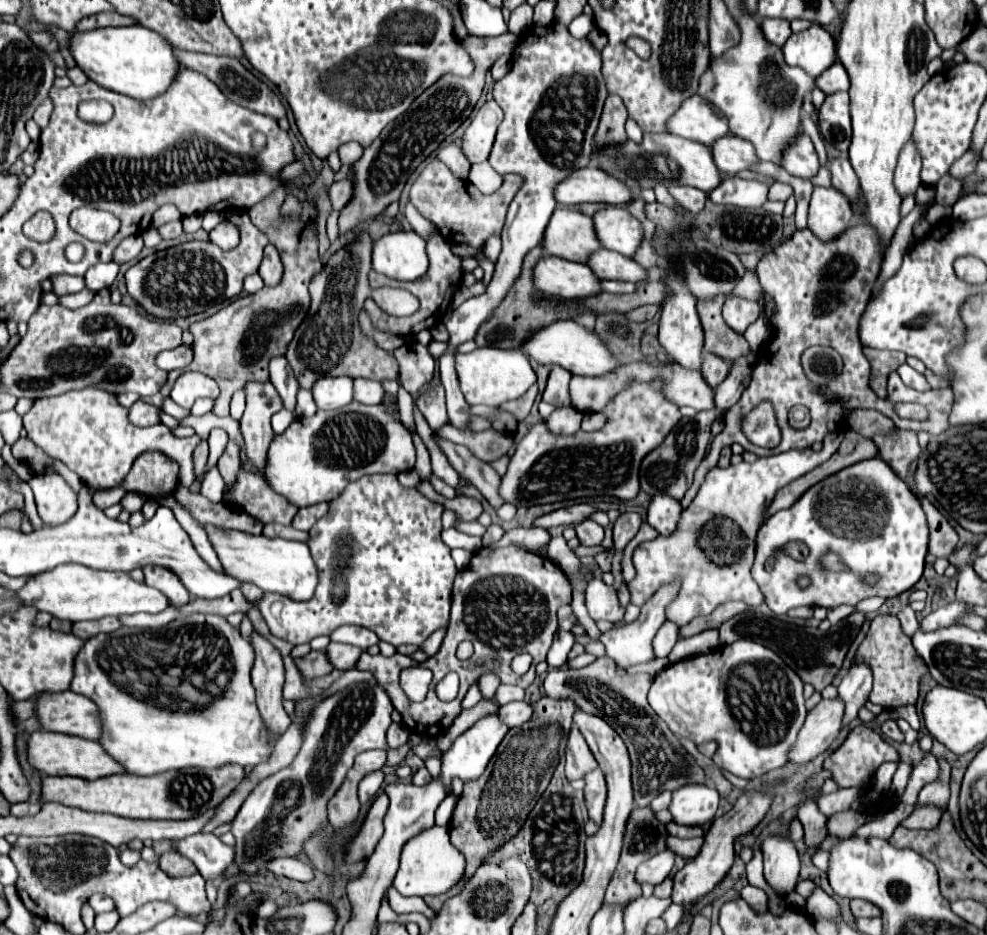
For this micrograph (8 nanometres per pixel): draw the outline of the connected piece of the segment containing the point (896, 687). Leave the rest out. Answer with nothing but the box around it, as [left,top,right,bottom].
[858,615,928,709]

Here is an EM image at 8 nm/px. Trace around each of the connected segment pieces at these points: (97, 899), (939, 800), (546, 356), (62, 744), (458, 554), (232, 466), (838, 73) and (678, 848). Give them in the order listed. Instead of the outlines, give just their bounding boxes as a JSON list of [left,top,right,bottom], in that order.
[[88,893,114,913],[918,759,950,807],[522,321,618,375],[26,731,124,779],[452,549,472,569],[218,441,240,493],[816,61,850,93],[666,837,704,859]]

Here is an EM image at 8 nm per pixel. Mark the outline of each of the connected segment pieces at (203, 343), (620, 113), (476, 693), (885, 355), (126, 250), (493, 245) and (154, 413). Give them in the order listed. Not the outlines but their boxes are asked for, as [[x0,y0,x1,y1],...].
[[186,183,322,417],[594,95,628,147],[462,683,482,709],[864,349,906,395],[112,235,144,265],[484,235,500,263],[130,399,160,426]]

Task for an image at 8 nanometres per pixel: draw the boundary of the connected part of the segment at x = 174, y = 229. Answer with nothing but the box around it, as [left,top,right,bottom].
[158,221,182,239]

